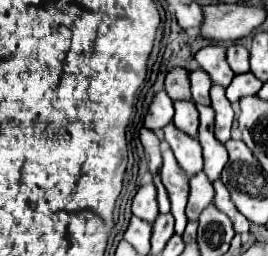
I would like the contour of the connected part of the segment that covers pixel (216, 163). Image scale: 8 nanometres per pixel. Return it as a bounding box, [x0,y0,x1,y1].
[198,106,228,182]

